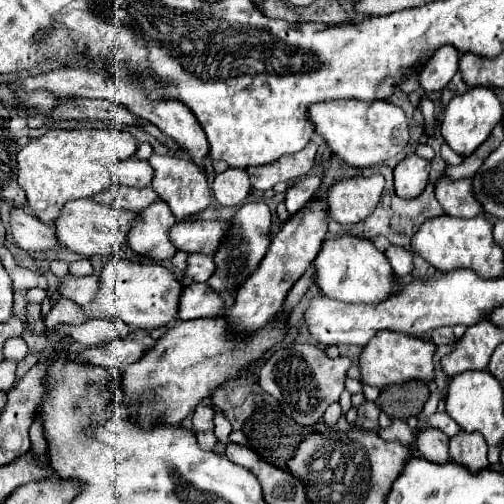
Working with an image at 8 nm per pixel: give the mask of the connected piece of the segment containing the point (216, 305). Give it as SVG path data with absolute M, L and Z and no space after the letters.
M191 283L185 287L179 305L179 319L197 319L197 317L215 317L223 309L223 301L217 291L207 283Z

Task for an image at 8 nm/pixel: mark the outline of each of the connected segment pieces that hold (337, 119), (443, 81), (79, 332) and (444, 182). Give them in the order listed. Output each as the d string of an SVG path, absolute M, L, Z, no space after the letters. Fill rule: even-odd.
M337 99L313 104L309 107L309 117L315 125L317 135L321 135L347 165L353 167L373 167L391 157L395 157L409 143L411 121L405 117L405 111L389 101L363 101L363 99Z
M445 45L435 53L435 61L427 61L419 73L421 87L429 91L441 91L457 73L459 53L453 45Z
M91 319L89 323L81 325L60 324L56 327L60 337L71 336L75 341L82 342L88 346L104 345L117 337L127 337L129 325L123 321L113 321L113 319ZM113 329L121 329L119 333Z
M441 177L435 183L435 195L447 215L455 215L455 217L483 215L483 207L475 199L473 183L469 179L453 181L453 179Z

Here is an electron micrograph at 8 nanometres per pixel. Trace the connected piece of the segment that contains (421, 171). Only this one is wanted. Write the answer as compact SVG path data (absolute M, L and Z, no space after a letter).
M419 155L405 157L395 167L395 193L401 199L413 199L421 195L429 181L431 163Z

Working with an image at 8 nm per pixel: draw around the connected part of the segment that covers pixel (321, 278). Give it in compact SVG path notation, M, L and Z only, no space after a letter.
M343 235L337 241L325 241L313 265L317 269L315 283L329 299L343 303L381 303L399 291L389 259L365 237Z

